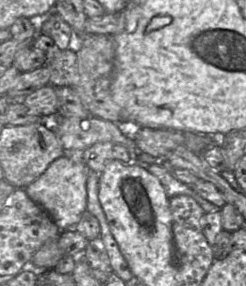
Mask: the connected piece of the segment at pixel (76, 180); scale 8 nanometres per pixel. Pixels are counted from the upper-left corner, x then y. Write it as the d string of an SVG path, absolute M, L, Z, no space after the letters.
M63 155L53 161L42 175L24 189L29 198L40 205L63 232L74 228L86 211L86 179L86 165Z

